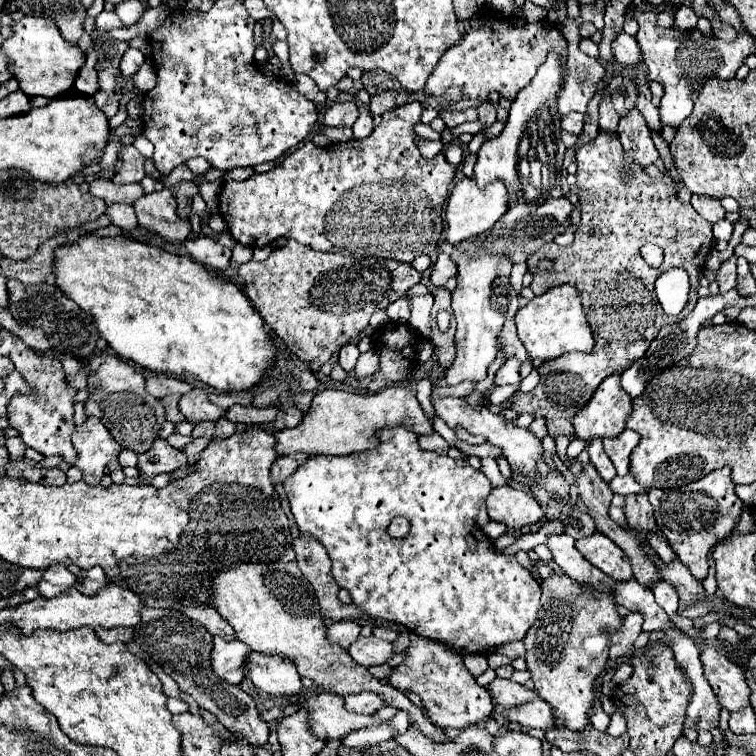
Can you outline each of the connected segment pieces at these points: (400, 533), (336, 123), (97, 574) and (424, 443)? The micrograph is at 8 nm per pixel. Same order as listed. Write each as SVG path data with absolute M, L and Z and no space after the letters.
M395 517L387 529L387 533L395 539L401 539L401 537L407 537L407 531L409 531L409 519L407 517Z
M347 101L347 103L333 103L327 111L325 111L325 125L327 127L353 127L353 123L357 121L357 107L355 103Z
M95 567L95 569L89 569L83 573L83 581L81 581L81 587L79 591L85 593L85 595L97 595L103 587L107 587L107 577L103 573L101 567Z
M439 433L419 435L419 447L421 447L423 451L435 451L435 453L439 453L439 455L447 455L447 451L449 451L447 441L445 441Z

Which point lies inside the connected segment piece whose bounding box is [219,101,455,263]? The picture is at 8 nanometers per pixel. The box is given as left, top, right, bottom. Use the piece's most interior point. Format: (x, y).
(375, 197)

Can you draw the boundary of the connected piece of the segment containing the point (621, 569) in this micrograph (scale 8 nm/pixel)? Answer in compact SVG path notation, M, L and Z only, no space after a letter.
M593 533L587 539L577 541L577 551L597 569L601 569L605 575L609 575L615 581L627 581L633 577L631 563L627 555L607 537L601 533Z

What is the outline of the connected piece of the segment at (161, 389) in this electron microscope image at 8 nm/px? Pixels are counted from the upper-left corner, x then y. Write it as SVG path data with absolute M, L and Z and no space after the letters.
M153 375L153 377L147 377L145 381L147 385L147 391L153 395L153 397L165 397L169 393L189 393L193 389L193 385L189 385L187 381L181 381L181 379L175 379L175 377L169 377L169 375Z

